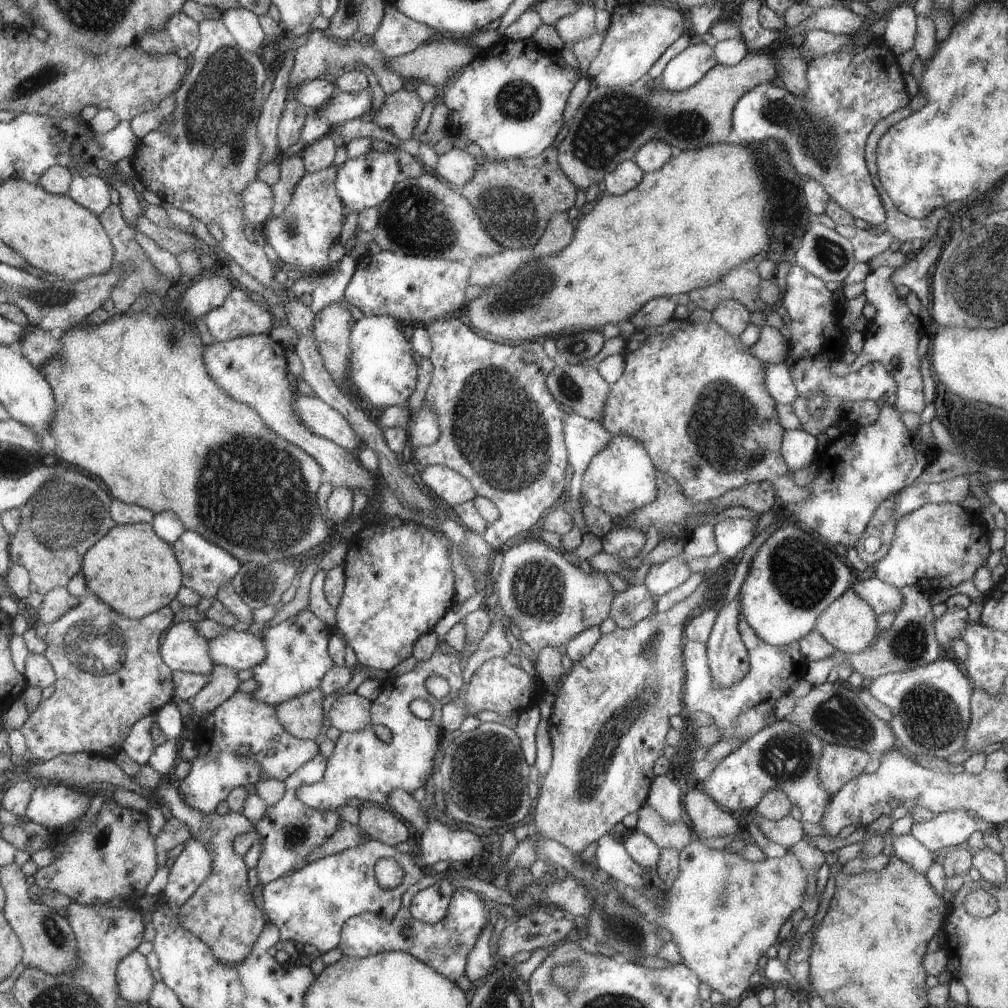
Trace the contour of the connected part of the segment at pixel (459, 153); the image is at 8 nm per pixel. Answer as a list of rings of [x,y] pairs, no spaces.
[[[453,148],[450,152],[439,156],[436,169],[432,172],[444,177],[457,188],[461,188],[472,180],[476,165],[474,155],[465,150]]]

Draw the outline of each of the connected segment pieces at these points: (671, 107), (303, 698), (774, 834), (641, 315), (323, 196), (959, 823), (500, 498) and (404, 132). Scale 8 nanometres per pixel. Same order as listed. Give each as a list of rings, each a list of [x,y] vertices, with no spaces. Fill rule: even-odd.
[[[749,51],[738,64],[728,66],[718,63],[694,87],[683,91],[660,89],[659,84],[651,83],[651,86],[644,88],[632,83],[622,92],[622,88],[604,90],[598,83],[592,82],[592,90],[571,118],[572,126],[567,127],[566,133],[556,144],[559,164],[576,184],[577,190],[586,192],[592,184],[598,184],[608,173],[614,172],[621,162],[632,160],[640,147],[652,139],[667,142],[675,152],[699,149],[712,143],[726,143],[730,130],[734,130],[732,108],[748,91],[778,77],[779,61],[776,56]]]
[[[309,690],[278,704],[276,710],[282,725],[292,736],[315,741],[324,726],[324,710],[322,710],[322,691]]]
[[[754,812],[752,814],[753,821],[758,823],[758,827],[761,828],[761,831],[769,841],[789,849],[796,842],[806,839],[806,835],[802,829],[802,821],[796,820],[796,817],[792,815],[777,821],[771,821],[760,817]]]
[[[656,297],[644,304],[628,321],[632,322],[636,329],[658,328],[673,318],[677,306],[675,298]]]
[[[334,165],[315,173],[306,172],[298,182],[284,214],[272,216],[261,226],[266,241],[278,253],[280,264],[294,264],[308,270],[322,270],[330,264],[328,250],[338,240],[344,222],[345,206],[335,189],[336,175],[337,168]]]
[[[951,810],[937,813],[929,821],[914,823],[911,835],[935,854],[965,846],[966,841],[976,830],[982,831],[986,821],[971,817],[965,810]]]
[[[453,317],[433,320],[424,327],[433,346],[430,357],[433,377],[426,396],[437,414],[441,435],[430,446],[413,448],[413,460],[425,467],[440,465],[454,469],[471,481],[476,494],[494,502],[500,517],[487,525],[483,537],[496,551],[496,546],[506,545],[522,532],[530,532],[566,490],[570,452],[566,452],[565,416],[559,401],[547,387],[548,376],[556,364],[543,349],[541,340],[521,342],[518,346],[490,342]],[[527,352],[536,355],[534,363],[526,364],[522,360]]]
[[[402,87],[387,94],[381,108],[373,110],[369,119],[376,126],[386,128],[396,138],[410,140],[424,107],[425,102],[419,93]]]

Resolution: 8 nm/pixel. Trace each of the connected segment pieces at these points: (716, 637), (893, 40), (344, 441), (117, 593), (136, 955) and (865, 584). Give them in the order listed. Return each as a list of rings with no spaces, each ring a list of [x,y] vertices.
[[[740,597],[719,610],[708,644],[708,660],[711,662],[714,684],[720,687],[731,687],[740,682],[749,671],[747,648],[741,639],[737,624],[742,620]]]
[[[898,5],[888,16],[882,41],[896,55],[900,56],[914,49],[917,14],[907,5]]]
[[[298,393],[294,402],[298,418],[313,433],[335,441],[349,451],[357,451],[362,439],[354,431],[354,426],[339,410],[332,408],[319,397]]]
[[[152,524],[116,525],[116,528],[111,528],[108,534],[83,556],[81,573],[85,576],[90,592],[111,605],[116,612],[129,619],[141,619],[161,608],[168,607],[176,598],[183,581],[177,556],[172,546],[155,532]]]
[[[138,949],[119,962],[118,979],[123,1004],[138,1006],[149,1002],[155,980],[148,967],[147,956],[142,955]]]
[[[879,578],[860,580],[851,589],[865,600],[877,615],[893,610],[898,612],[904,602],[899,588],[882,582]]]

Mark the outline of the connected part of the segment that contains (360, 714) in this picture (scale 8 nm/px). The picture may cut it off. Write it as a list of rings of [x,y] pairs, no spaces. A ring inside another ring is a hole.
[[[358,693],[341,695],[328,712],[331,726],[341,732],[361,731],[371,723],[372,703]]]

